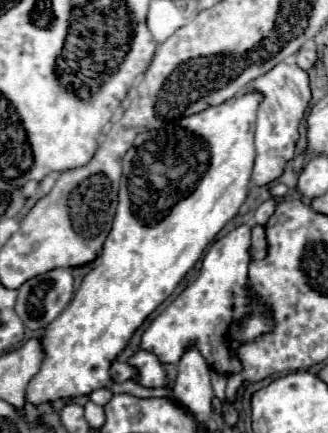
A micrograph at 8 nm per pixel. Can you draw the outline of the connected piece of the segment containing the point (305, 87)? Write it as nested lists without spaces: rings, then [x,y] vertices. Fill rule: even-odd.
[[[279,63],[273,71],[257,77],[253,83],[245,87],[245,93],[261,93],[263,101],[259,103],[259,117],[257,117],[257,133],[255,133],[255,167],[253,167],[253,185],[271,185],[277,181],[287,163],[295,157],[295,147],[299,141],[299,125],[305,117],[305,111],[311,103],[311,85],[309,75],[297,63]]]

